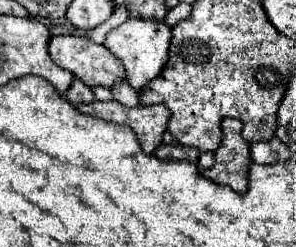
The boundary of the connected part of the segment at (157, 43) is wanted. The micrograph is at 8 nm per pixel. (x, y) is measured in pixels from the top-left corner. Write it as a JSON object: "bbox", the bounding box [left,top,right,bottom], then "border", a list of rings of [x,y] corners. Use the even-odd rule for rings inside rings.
{"bbox":[104,20,170,92],"border":[[[126,20],[118,28],[106,34],[104,46],[124,64],[126,78],[130,86],[140,92],[152,78],[156,78],[166,62],[168,62],[168,46],[170,46],[170,28],[164,22],[156,20]]]}

